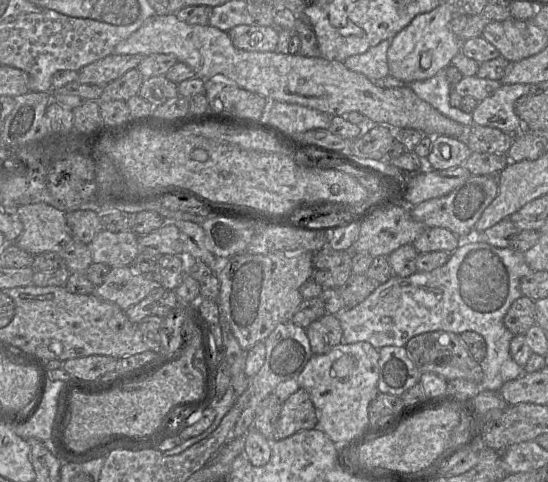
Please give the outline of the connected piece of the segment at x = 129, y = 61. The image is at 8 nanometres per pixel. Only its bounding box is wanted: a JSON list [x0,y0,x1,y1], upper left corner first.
[77,53,146,86]

